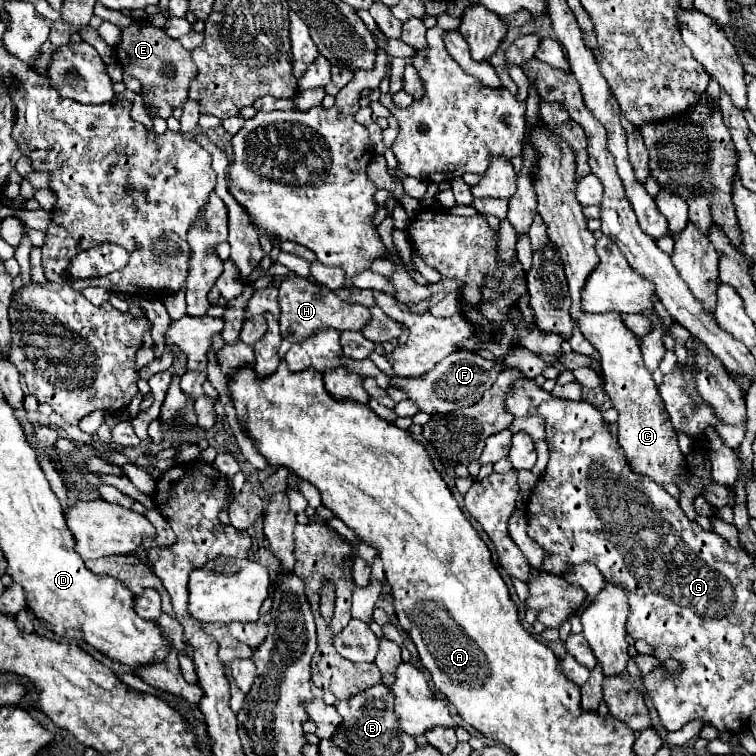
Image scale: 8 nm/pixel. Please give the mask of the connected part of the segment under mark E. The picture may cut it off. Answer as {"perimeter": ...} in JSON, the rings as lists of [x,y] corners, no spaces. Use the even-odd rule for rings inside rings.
{"perimeter":[[[136,20],[128,28],[122,30],[122,42],[116,48],[118,62],[122,68],[136,76],[142,84],[142,100],[148,116],[158,116],[158,118],[170,118],[172,110],[182,106],[188,96],[188,86],[196,78],[196,64],[186,48],[170,36],[162,28],[154,28],[148,20]],[[164,64],[174,64],[176,76],[166,78],[162,76],[162,66]]]}

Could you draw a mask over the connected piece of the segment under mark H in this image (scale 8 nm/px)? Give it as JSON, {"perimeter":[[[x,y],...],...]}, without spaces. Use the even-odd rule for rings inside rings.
{"perimeter":[[[290,274],[282,280],[280,284],[280,334],[284,340],[288,342],[300,342],[306,340],[308,336],[314,336],[316,332],[324,330],[324,328],[334,328],[338,332],[362,332],[364,324],[368,324],[370,318],[370,310],[358,304],[346,304],[342,302],[332,290],[312,284],[306,278],[300,278],[296,274]]]}

